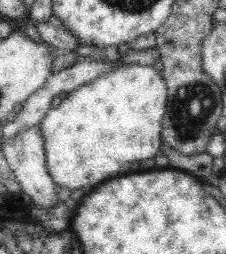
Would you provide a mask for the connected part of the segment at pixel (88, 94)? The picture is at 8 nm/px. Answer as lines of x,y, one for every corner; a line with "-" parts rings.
125,64
117,66
105,75
97,76
90,83
63,95
57,108
50,108
40,121
43,134
47,170
56,186
73,191
89,191
101,182
120,176
125,165
146,159
155,160
162,147
162,119
168,103
168,85
163,73
158,73
153,65

